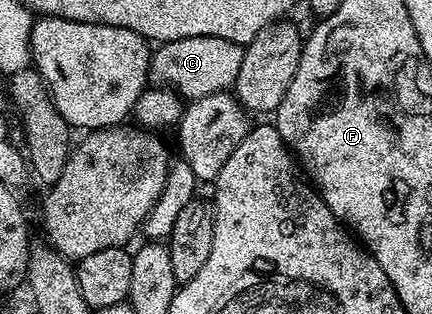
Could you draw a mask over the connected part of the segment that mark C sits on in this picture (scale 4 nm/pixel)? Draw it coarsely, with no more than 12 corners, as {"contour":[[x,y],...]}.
{"contour":[[228,38],[168,40],[148,80],[187,101],[233,89],[245,53]]}

